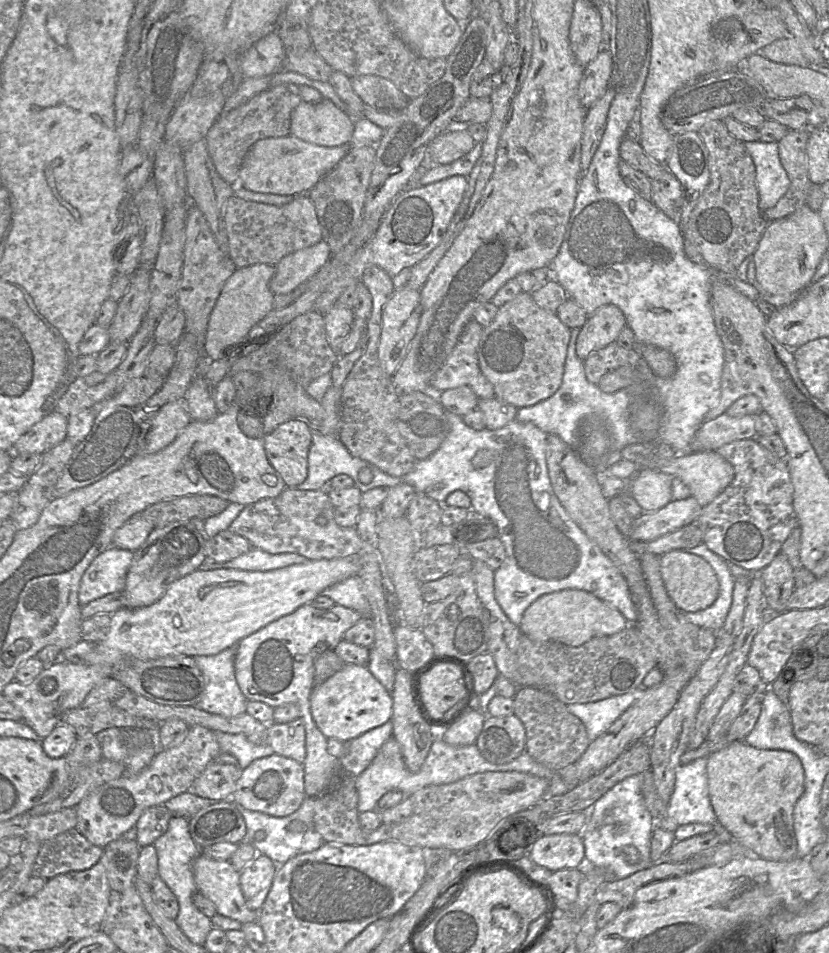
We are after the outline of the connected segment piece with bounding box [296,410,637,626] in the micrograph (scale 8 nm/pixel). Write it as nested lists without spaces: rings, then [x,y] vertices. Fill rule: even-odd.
[[[447,410],[446,417],[450,431],[439,448],[428,458],[418,460],[413,470],[403,477],[386,474],[367,461],[352,456],[337,435],[327,435],[320,430],[320,427],[312,427],[308,476],[296,488],[299,490],[326,489],[334,476],[346,474],[351,477],[354,486],[362,493],[378,487],[390,488],[400,483],[411,485],[418,493],[425,493],[430,486],[438,483],[437,489],[444,487],[445,490],[448,487],[448,492],[461,490],[469,496],[471,509],[493,520],[497,526],[498,537],[505,546],[505,560],[494,573],[494,593],[498,604],[514,624],[519,626],[524,611],[538,597],[563,589],[588,591],[617,608],[629,623],[635,623],[637,610],[631,599],[626,579],[612,560],[573,521],[553,491],[546,462],[547,434],[532,423],[523,423],[516,419],[499,429],[475,430],[468,427],[462,417]],[[481,449],[490,450],[491,458],[488,465],[476,469],[471,460]],[[364,467],[368,467],[372,472],[372,480],[367,484],[362,483],[358,477],[359,470]]]

